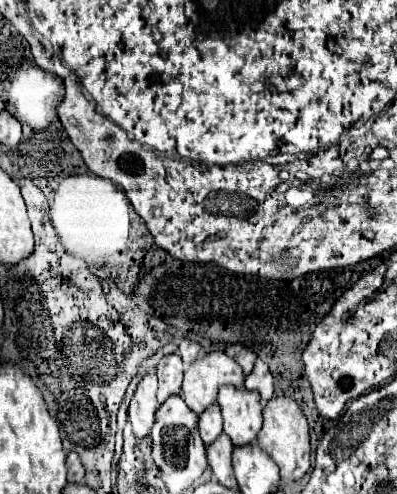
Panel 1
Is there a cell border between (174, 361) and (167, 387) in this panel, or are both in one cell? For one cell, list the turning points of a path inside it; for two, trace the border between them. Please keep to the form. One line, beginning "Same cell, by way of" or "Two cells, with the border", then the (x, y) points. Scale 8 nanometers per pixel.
Same cell, by way of (172, 374)

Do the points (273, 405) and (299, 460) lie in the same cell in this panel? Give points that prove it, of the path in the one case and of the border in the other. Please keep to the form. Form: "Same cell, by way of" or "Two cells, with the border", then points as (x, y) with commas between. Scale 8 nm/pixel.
Same cell, by way of (283, 435)

